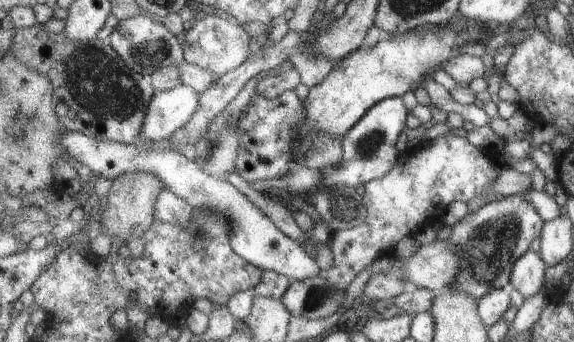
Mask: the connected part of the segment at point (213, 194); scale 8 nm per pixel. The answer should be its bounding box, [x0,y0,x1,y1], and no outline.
[62,131,324,282]

